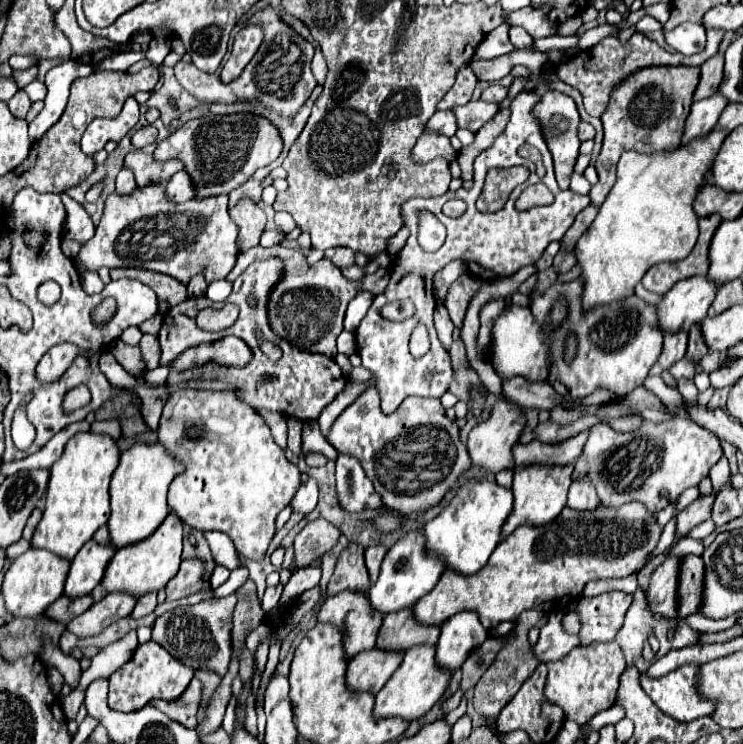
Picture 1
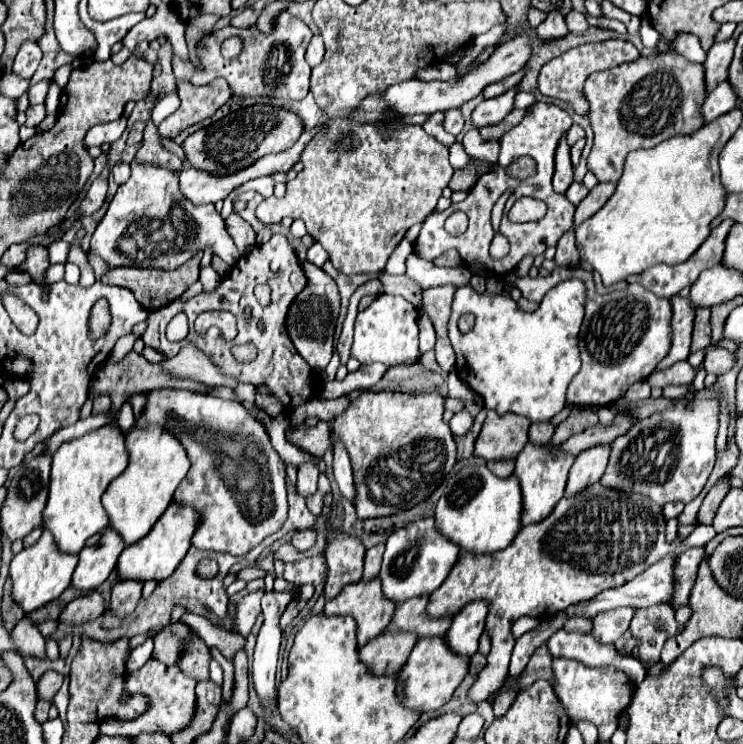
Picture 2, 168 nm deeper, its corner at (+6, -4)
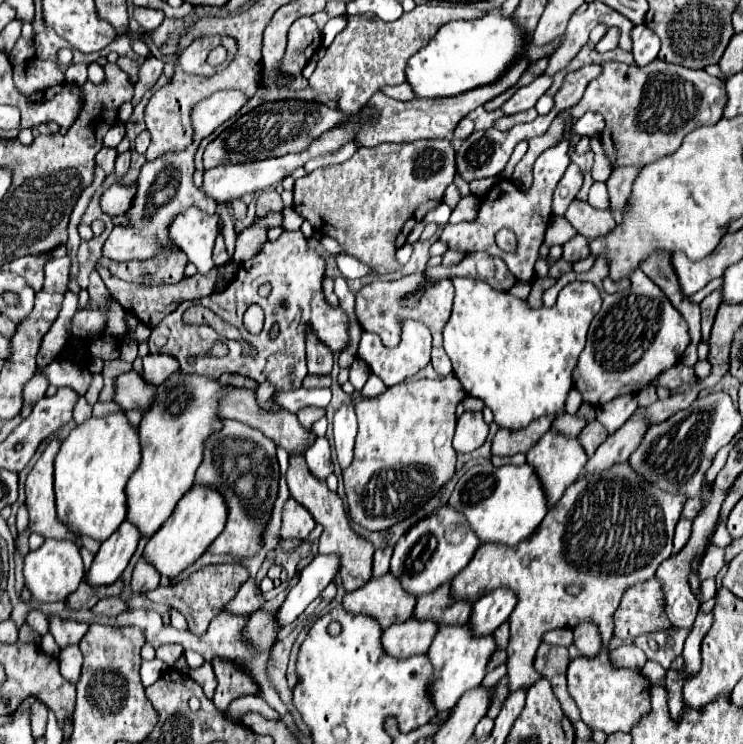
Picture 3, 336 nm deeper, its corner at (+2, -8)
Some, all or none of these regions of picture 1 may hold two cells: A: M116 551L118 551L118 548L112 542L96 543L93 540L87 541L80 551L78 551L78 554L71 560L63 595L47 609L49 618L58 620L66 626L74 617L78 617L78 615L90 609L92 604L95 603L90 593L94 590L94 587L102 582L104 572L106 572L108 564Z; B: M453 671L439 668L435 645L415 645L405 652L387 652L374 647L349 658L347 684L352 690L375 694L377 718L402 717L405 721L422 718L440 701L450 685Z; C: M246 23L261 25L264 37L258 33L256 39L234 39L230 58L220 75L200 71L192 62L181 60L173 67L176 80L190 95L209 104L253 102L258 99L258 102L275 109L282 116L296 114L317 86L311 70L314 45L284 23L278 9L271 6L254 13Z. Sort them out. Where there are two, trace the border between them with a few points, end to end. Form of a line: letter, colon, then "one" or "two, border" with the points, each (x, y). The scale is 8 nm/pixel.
A: two, border (89, 594), (75, 597), (63, 595)
B: two, border (405, 652), (401, 662), (386, 682), (374, 693)
C: two, border (264, 37), (257, 51), (234, 80), (223, 83), (219, 80), (220, 75)

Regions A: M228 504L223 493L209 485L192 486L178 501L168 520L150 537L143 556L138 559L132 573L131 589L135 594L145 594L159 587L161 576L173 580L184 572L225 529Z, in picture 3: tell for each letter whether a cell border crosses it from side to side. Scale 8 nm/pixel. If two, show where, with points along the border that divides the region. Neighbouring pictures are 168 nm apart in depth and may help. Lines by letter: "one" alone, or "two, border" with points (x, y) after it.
A: two, border (142, 556), (155, 568), (160, 576)

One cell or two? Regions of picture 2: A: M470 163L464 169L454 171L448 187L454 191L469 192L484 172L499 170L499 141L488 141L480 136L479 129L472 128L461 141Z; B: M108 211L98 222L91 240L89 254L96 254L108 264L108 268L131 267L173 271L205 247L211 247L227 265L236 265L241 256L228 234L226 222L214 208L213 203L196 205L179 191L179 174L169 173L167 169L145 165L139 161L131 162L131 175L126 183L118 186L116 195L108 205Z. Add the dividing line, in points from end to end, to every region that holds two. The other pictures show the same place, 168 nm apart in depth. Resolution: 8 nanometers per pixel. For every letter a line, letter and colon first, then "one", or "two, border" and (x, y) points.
A: two, border (471, 158), (484, 160), (496, 162)
B: one

